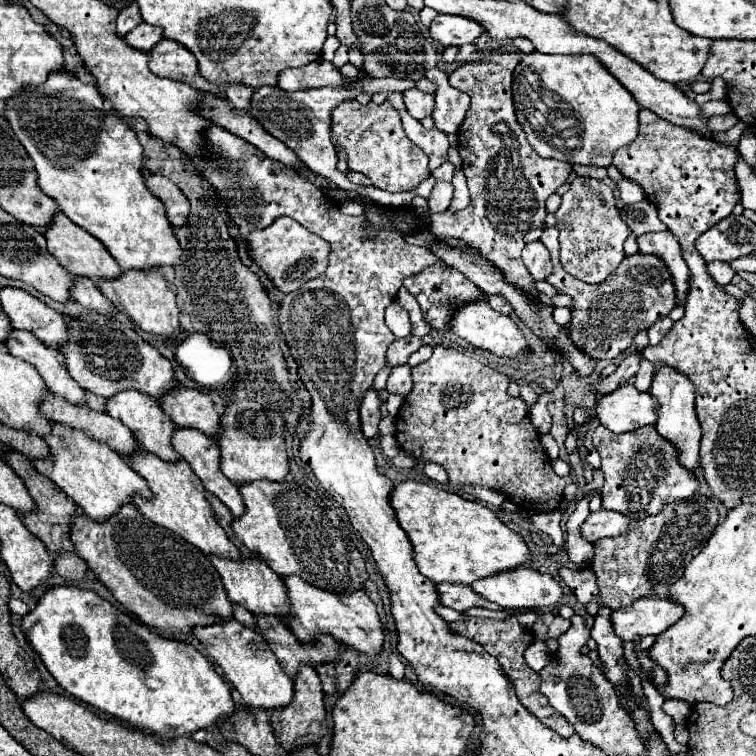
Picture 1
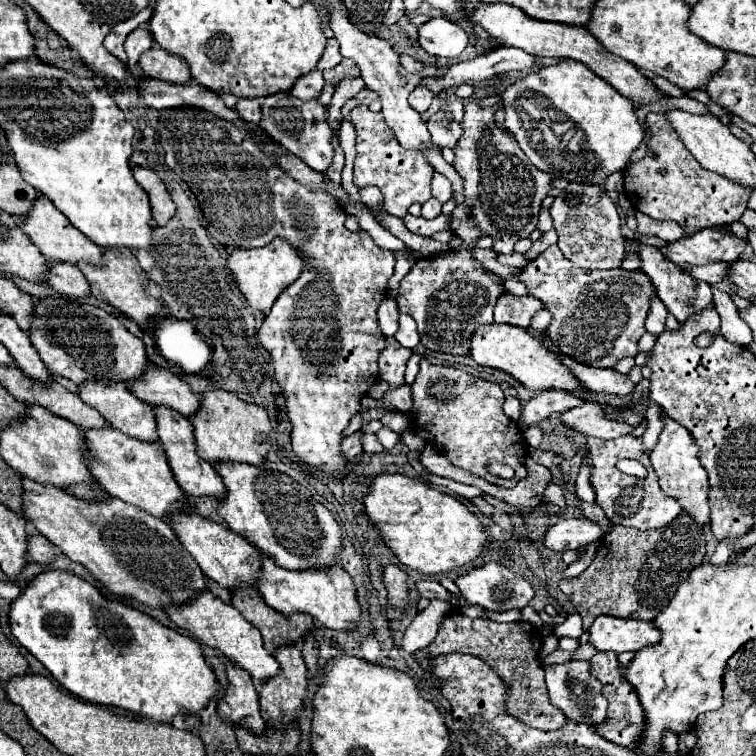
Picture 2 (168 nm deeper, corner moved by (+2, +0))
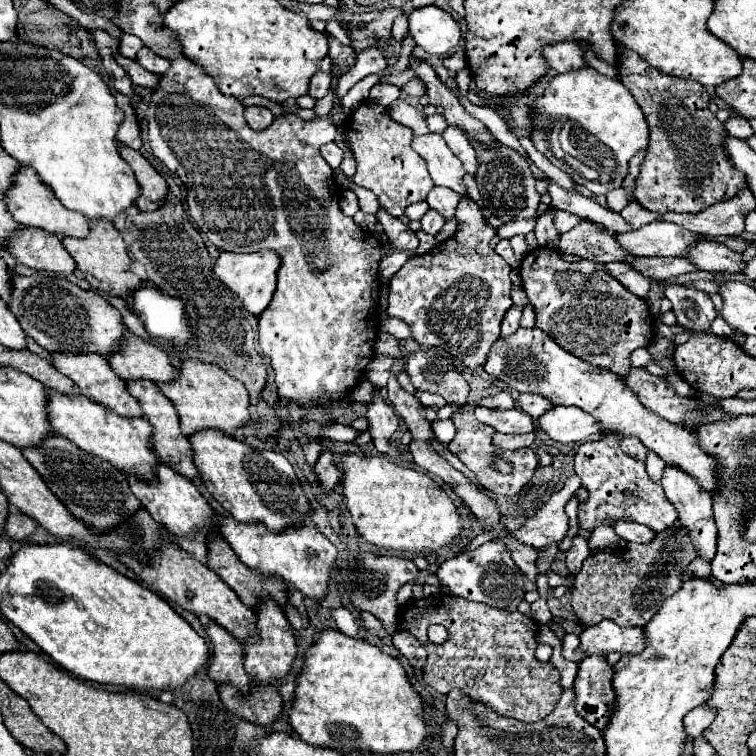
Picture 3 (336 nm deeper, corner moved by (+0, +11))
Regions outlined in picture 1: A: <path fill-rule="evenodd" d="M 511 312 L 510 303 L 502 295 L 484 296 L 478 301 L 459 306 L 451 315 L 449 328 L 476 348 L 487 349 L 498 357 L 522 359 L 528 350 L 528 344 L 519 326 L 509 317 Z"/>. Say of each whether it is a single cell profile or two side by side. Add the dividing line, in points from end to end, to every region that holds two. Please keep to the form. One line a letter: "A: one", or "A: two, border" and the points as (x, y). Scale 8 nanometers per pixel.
A: two, border (486, 296), (488, 303), (493, 308), (508, 316)

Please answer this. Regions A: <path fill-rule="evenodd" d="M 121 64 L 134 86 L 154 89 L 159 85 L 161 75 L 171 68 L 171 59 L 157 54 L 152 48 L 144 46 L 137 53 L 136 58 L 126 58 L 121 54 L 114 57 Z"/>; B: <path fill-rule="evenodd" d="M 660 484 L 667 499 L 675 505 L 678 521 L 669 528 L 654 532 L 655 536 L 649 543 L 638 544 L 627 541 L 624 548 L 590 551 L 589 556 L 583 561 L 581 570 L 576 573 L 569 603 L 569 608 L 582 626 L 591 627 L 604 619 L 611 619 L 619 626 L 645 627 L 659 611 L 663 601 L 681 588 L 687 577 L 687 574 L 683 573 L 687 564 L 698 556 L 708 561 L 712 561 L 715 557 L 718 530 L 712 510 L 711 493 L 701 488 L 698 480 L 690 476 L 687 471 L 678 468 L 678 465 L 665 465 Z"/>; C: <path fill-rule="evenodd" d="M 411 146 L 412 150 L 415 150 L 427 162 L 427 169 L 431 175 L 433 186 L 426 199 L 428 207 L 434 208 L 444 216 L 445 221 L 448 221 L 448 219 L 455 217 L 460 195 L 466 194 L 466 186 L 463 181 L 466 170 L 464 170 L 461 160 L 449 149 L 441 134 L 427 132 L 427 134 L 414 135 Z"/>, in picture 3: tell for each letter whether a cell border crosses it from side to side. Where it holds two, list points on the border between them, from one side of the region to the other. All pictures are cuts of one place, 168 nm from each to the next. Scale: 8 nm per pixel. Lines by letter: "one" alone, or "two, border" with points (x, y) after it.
A: two, border (136, 58), (145, 69), (160, 75)
B: two, border (677, 522), (687, 529), (698, 555)
C: two, border (433, 184), (445, 185), (460, 194)

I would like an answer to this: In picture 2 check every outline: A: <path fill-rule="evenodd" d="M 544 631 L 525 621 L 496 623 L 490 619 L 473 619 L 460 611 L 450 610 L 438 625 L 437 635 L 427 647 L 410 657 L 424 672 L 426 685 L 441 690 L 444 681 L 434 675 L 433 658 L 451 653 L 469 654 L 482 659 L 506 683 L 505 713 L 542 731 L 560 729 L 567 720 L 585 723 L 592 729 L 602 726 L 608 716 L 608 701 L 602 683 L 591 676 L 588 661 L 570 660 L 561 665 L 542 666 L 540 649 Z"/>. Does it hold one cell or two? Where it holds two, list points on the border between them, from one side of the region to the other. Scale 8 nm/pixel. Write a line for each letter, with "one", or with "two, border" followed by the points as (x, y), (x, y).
A: two, border (544, 666), (543, 677), (549, 700), (568, 719)

